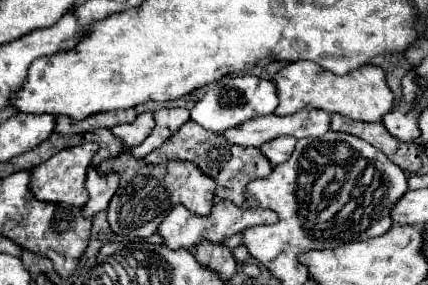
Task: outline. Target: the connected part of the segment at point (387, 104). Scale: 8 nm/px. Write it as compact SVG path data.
M295 61L295 63L287 63L281 71L277 71L273 83L279 97L279 107L273 113L277 117L293 115L301 109L323 109L327 113L345 115L353 121L373 123L373 121L381 121L383 115L389 113L393 107L393 93L385 83L385 71L373 65L363 65L339 77L321 69L317 63Z

